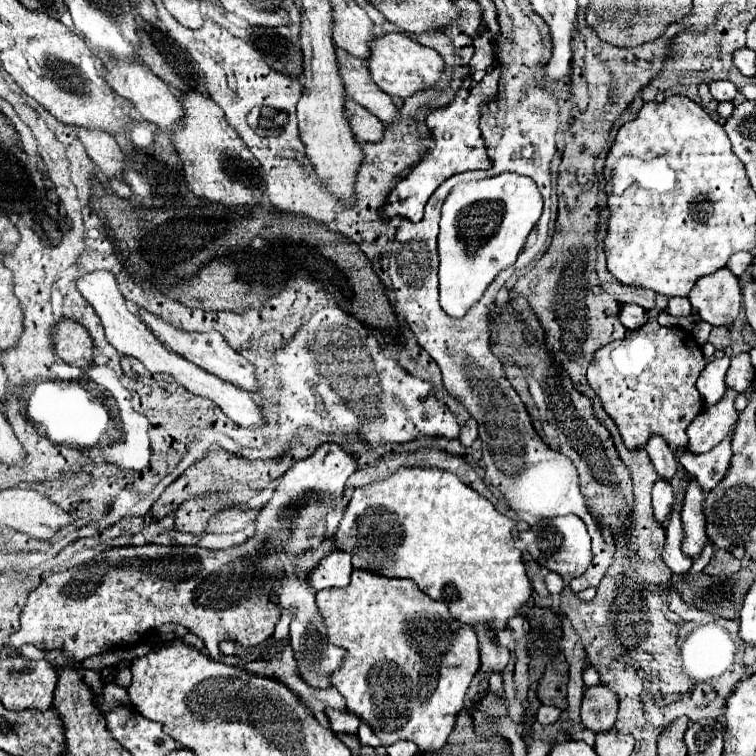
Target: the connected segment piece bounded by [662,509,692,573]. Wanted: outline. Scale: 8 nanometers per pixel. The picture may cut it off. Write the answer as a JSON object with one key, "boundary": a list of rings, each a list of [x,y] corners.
{"boundary":[[[676,509],[666,525],[666,545],[662,549],[662,561],[674,573],[686,573],[692,567],[692,559],[682,553],[682,519]]]}

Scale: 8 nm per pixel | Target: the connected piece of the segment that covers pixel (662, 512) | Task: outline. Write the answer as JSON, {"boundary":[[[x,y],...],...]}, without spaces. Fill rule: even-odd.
{"boundary":[[[658,477],[654,483],[654,489],[652,489],[652,507],[654,507],[656,521],[662,525],[668,521],[672,499],[674,499],[672,485],[664,477]]]}

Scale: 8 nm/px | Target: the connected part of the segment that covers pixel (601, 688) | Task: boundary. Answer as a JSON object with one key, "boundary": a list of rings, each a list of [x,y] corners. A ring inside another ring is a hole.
{"boundary":[[[598,683],[584,691],[580,715],[582,725],[586,729],[592,729],[594,733],[610,731],[616,721],[616,711],[618,711],[618,695],[608,685]]]}

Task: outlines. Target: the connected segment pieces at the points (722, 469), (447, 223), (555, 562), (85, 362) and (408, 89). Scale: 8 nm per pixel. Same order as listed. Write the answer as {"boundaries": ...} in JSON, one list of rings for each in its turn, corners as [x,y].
{"boundaries":[[[[724,439],[714,449],[710,449],[708,453],[702,453],[702,455],[690,453],[688,449],[680,449],[678,459],[684,465],[684,469],[692,477],[696,477],[696,481],[702,485],[702,489],[710,491],[714,485],[718,485],[722,481],[728,465],[730,465],[730,459],[732,459],[730,439]]],[[[504,171],[490,179],[460,183],[450,191],[442,205],[438,233],[438,289],[440,305],[448,315],[464,317],[492,279],[516,261],[540,215],[542,195],[526,175]]],[[[564,515],[564,517],[554,517],[546,521],[538,521],[538,525],[532,525],[528,531],[520,533],[522,541],[528,541],[528,553],[532,559],[540,565],[544,565],[550,571],[556,571],[562,577],[578,577],[586,571],[586,567],[592,561],[592,551],[590,551],[590,535],[586,531],[586,525],[580,517],[574,515]]],[[[64,319],[56,323],[52,331],[52,343],[54,343],[54,351],[68,365],[80,367],[80,369],[88,369],[94,365],[92,363],[92,337],[80,323],[72,319]]],[[[386,33],[382,37],[370,39],[370,59],[366,59],[372,81],[392,97],[410,97],[420,89],[430,89],[440,81],[444,71],[442,57],[420,43],[416,43],[406,33]]]]}

